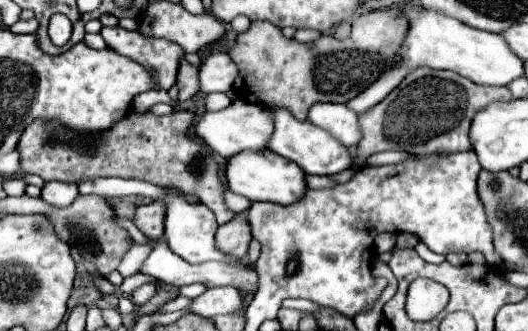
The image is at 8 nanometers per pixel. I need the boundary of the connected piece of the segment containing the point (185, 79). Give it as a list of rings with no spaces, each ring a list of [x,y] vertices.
[[[183,61],[183,65],[179,67],[177,87],[179,87],[179,101],[187,101],[195,97],[199,93],[199,67]]]

